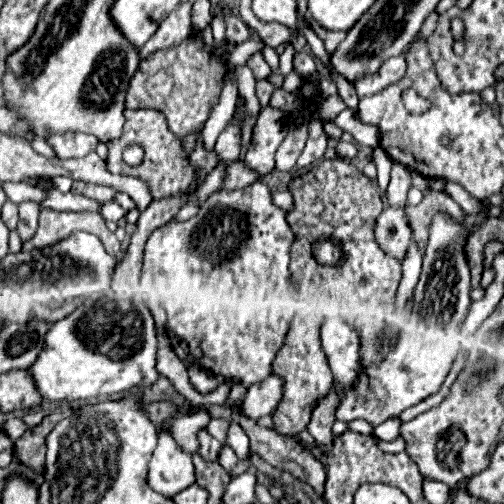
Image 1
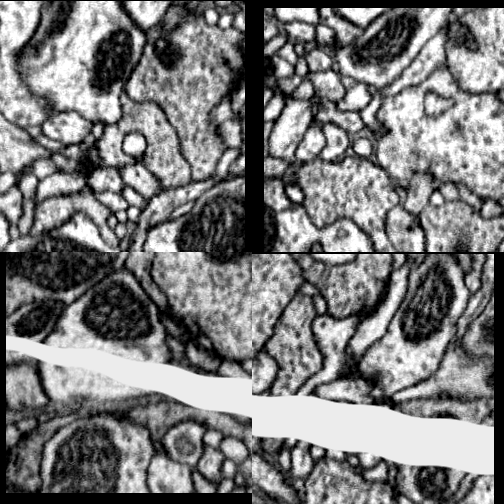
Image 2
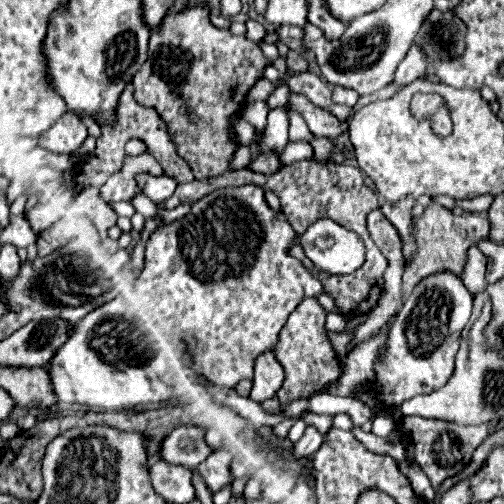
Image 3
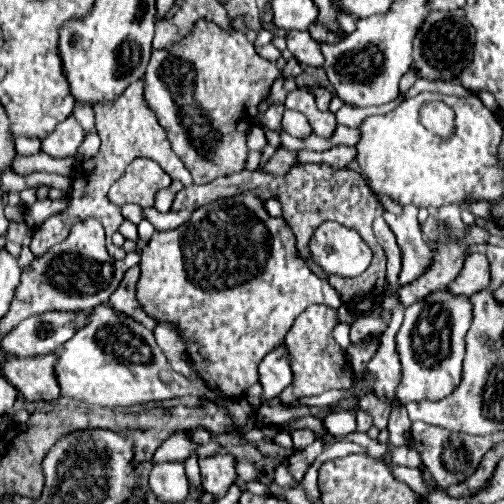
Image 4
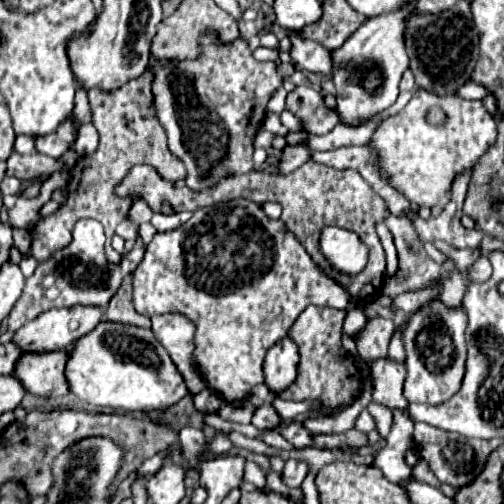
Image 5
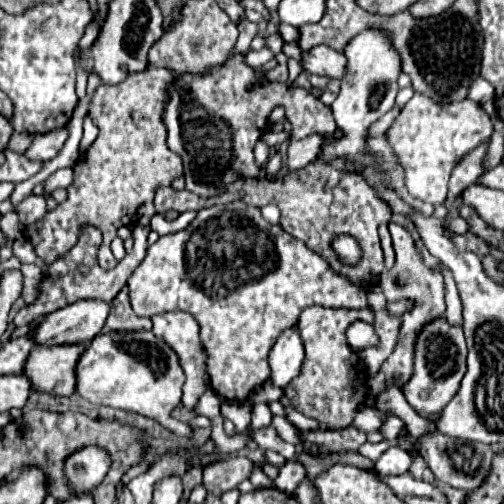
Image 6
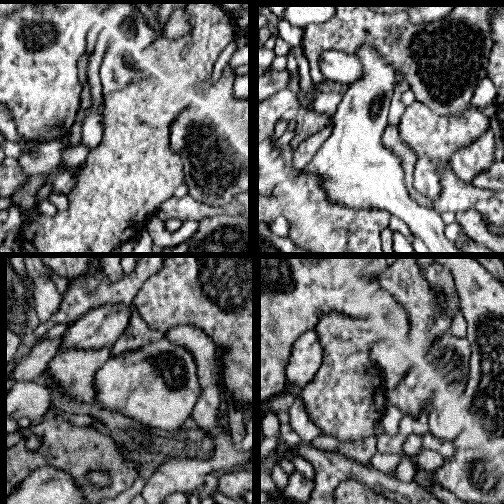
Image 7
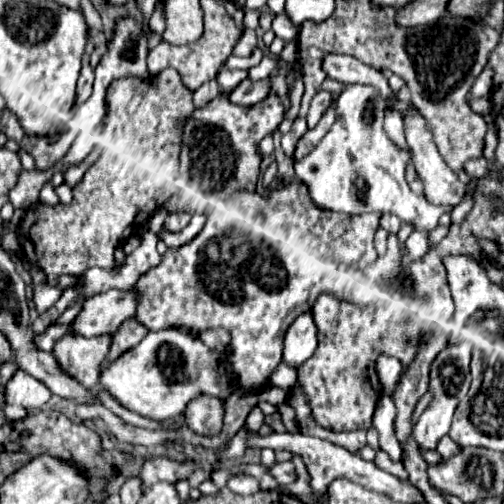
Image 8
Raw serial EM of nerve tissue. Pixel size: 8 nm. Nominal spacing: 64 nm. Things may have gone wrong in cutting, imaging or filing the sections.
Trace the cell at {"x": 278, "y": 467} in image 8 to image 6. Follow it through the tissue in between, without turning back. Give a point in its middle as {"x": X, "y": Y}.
{"x": 292, "y": 474}

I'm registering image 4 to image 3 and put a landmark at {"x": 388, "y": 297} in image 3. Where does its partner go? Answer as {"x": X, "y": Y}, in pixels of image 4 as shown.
{"x": 392, "y": 302}

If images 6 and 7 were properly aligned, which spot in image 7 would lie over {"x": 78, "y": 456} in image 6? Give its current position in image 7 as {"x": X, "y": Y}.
{"x": 89, "y": 466}

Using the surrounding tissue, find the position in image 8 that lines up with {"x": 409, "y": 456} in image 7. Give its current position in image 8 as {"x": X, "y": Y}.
{"x": 400, "y": 447}

